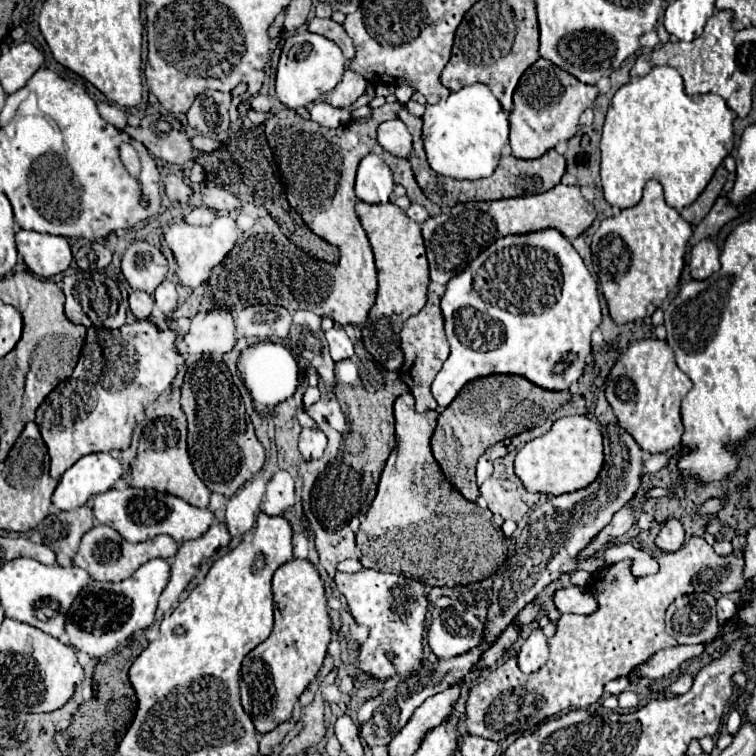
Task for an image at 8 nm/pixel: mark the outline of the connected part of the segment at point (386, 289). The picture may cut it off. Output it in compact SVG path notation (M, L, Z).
M356 204L356 214L360 218L362 228L370 240L376 270L378 270L378 296L376 304L368 314L368 322L362 328L362 340L366 350L372 358L382 364L386 370L398 370L404 362L400 352L400 330L402 324L412 316L418 314L426 304L428 292L428 260L426 248L420 234L420 224L410 220L396 204Z

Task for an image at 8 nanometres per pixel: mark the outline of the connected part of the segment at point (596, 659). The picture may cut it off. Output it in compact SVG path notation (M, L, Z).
M692 536L688 542L682 544L680 550L676 552L662 552L656 556L660 564L660 572L644 578L634 578L630 568L632 560L622 560L606 570L600 570L594 574L592 590L596 592L598 600L598 610L592 616L574 616L574 614L564 614L558 620L558 630L556 634L548 640L550 644L550 660L536 672L524 674L520 672L516 664L516 656L508 658L506 662L498 664L488 678L480 680L470 688L468 702L466 702L466 730L470 734L478 734L490 740L502 740L508 734L514 732L526 732L536 728L542 720L562 714L566 710L578 710L578 708L588 708L590 704L598 702L604 684L628 676L636 664L642 664L648 660L648 656L654 656L654 652L662 648L672 648L678 646L678 642L664 630L664 612L676 600L676 596L684 592L712 592L712 594L728 594L728 592L744 592L748 590L746 580L742 578L744 570L744 550L742 552L732 552L728 556L718 556L714 548L700 536Z

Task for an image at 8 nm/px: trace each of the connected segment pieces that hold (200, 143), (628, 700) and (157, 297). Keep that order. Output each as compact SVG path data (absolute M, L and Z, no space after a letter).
M198 134L198 136L192 140L192 146L194 146L196 150L200 150L200 152L214 152L214 150L218 150L218 148L222 146L222 142L216 140L216 138L208 138L208 136Z
M626 690L626 692L622 692L622 694L618 696L618 706L620 706L622 710L632 710L632 708L638 706L638 696L636 696L634 692Z
M164 280L156 292L154 292L154 302L156 306L164 312L164 314L170 314L172 310L176 310L178 306L178 294L176 294L176 286L170 282L170 280Z

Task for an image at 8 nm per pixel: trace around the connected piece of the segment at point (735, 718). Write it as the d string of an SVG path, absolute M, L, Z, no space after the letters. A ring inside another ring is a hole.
M732 709L729 713L726 729L731 735L737 734L738 730L740 730L740 726L742 725L742 716L736 709Z

